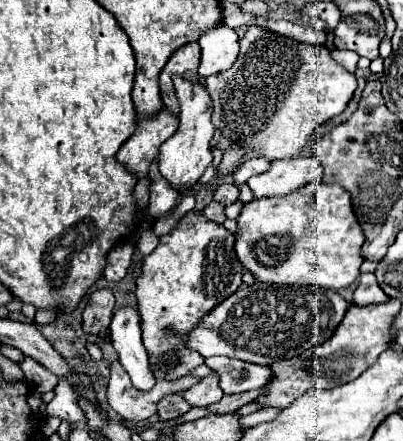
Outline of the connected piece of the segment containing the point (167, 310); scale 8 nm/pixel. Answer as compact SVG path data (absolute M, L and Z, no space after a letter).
M193 209L179 219L171 237L159 237L157 249L145 257L135 293L139 301L137 307L143 327L143 345L149 351L157 379L185 377L205 361L195 351L187 349L179 337L167 337L163 331L173 329L179 335L189 333L205 313L239 289L243 267L235 257L233 243L233 233Z

